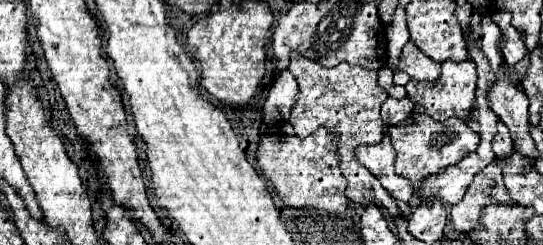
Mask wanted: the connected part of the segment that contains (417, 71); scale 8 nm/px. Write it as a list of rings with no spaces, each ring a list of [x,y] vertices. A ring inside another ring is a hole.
[[[412,42],[402,48],[398,70],[406,70],[414,80],[436,80],[440,76],[440,62],[430,60],[422,50],[418,50]]]

